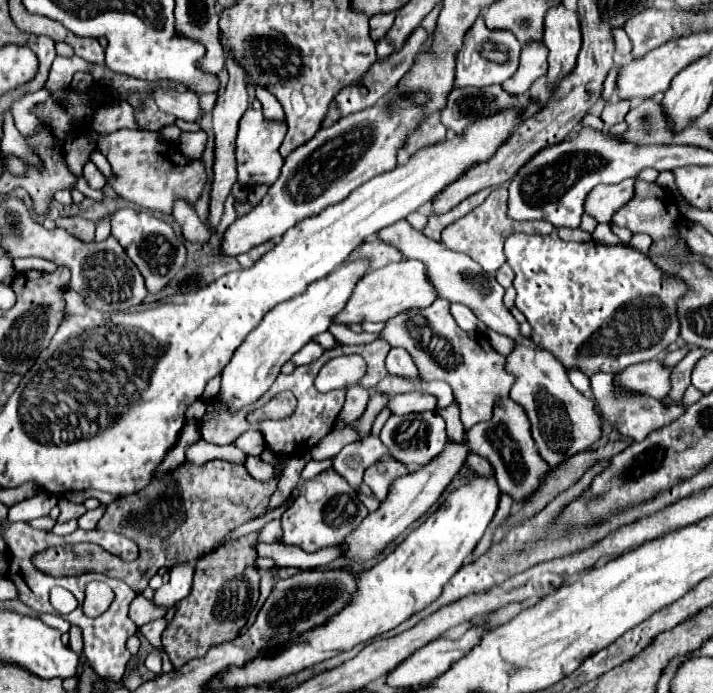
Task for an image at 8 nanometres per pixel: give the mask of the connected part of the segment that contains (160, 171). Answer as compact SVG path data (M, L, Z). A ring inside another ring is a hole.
M124 128L102 136L96 146L112 166L114 176L108 178L108 184L114 192L144 210L172 214L176 200L186 200L194 208L208 182L204 162L184 156L174 144L164 142L160 132Z

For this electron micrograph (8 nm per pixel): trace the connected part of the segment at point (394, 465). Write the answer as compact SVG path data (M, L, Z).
M390 456L372 464L366 474L364 474L364 484L370 486L370 490L374 492L374 496L378 500L384 500L388 494L388 488L392 484L392 480L400 478L408 474L408 468L404 464L400 464L398 460L392 460Z

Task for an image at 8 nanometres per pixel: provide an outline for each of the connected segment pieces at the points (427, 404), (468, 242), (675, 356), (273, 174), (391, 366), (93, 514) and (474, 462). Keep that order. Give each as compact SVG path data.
M422 390L408 392L408 394L396 394L388 402L388 408L392 410L392 414L414 414L414 412L436 410L436 398Z
M504 186L496 188L490 192L490 196L480 204L476 206L472 212L468 212L466 216L462 216L460 220L452 222L450 226L446 226L442 230L442 244L450 250L456 250L456 252L462 252L462 254L468 254L472 260L476 260L484 272L488 274L494 274L504 262L506 262L506 256L504 256L504 240L512 234L512 232L528 232L528 234L550 234L554 230L552 224L548 222L542 222L542 220L536 220L536 222L514 222L514 220L508 220L506 218L506 198L508 198L508 190Z
M684 344L684 346L682 346L682 348L678 348L676 352L668 352L668 356L662 360L662 364L664 364L664 366L668 366L668 368L672 368L672 366L676 366L676 364L678 364L678 362L688 354L688 352L690 352L690 346L688 346L688 344Z
M246 110L246 114L240 120L240 130L236 138L236 162L238 162L238 180L246 186L252 188L256 184L274 184L280 176L282 168L282 156L278 154L278 148L284 140L286 134L286 124L278 122L268 122L264 120L262 112L256 110Z
M390 348L386 356L386 368L394 376L404 376L404 378L420 378L418 368L412 362L412 356L404 348Z
M101 504L94 510L88 510L83 516L78 519L78 527L83 530L95 529L106 510L106 507L107 506L105 504Z
M470 452L468 454L468 466L470 468L474 468L478 474L482 474L482 476L494 476L494 468L488 464L488 460L484 460L482 456L478 456L478 454L474 454L474 452Z

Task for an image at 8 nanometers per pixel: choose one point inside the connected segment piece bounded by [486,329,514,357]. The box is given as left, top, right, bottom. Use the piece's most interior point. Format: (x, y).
(502, 344)

